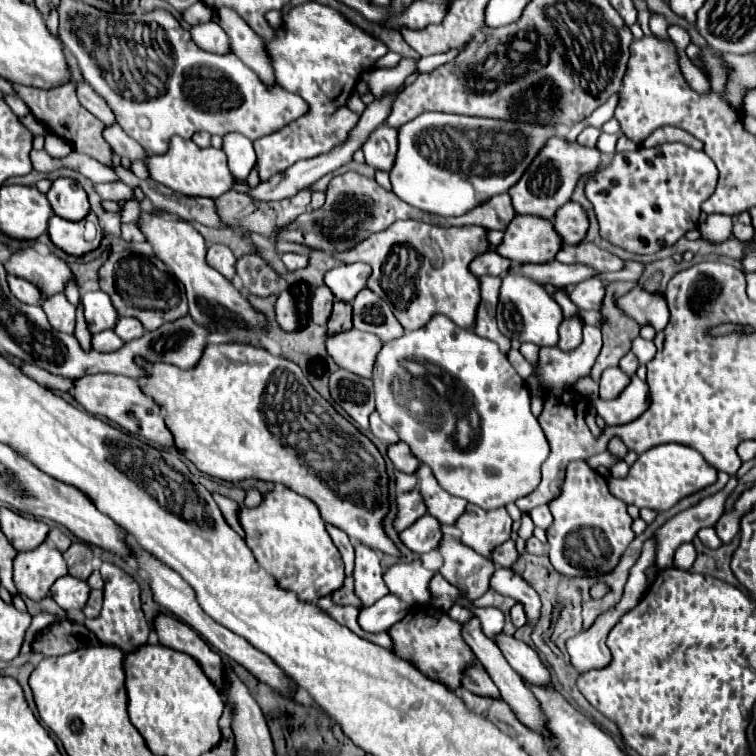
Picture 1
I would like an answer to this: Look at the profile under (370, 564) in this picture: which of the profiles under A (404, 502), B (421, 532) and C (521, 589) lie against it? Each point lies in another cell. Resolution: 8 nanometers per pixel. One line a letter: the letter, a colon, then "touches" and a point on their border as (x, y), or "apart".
A: apart
B: apart
C: apart

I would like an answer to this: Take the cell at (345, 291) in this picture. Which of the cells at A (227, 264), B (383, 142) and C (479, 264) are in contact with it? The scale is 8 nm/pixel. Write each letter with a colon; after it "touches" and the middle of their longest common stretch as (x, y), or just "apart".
A: apart
B: apart
C: apart

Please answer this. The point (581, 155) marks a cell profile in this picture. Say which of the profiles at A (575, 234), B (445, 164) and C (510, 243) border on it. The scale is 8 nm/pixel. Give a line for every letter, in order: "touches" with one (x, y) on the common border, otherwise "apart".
A: touches (559, 208)
B: touches (530, 161)
C: touches (535, 215)

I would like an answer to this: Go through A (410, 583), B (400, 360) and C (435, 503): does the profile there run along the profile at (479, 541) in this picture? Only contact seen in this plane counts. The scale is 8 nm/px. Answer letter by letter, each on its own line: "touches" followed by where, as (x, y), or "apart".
A: apart
B: touches (485, 508)
C: touches (462, 513)

